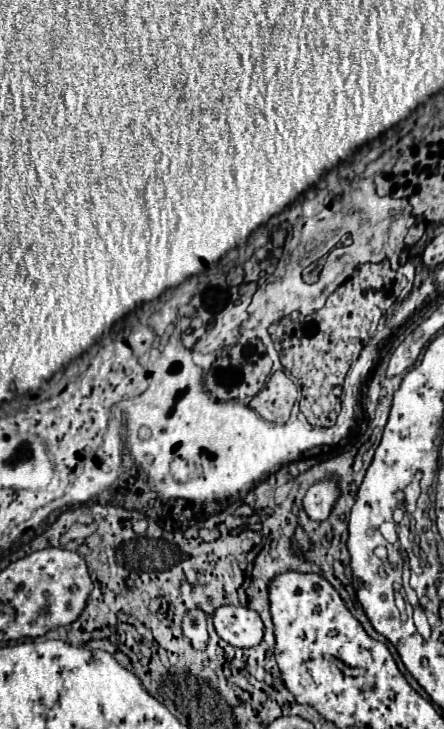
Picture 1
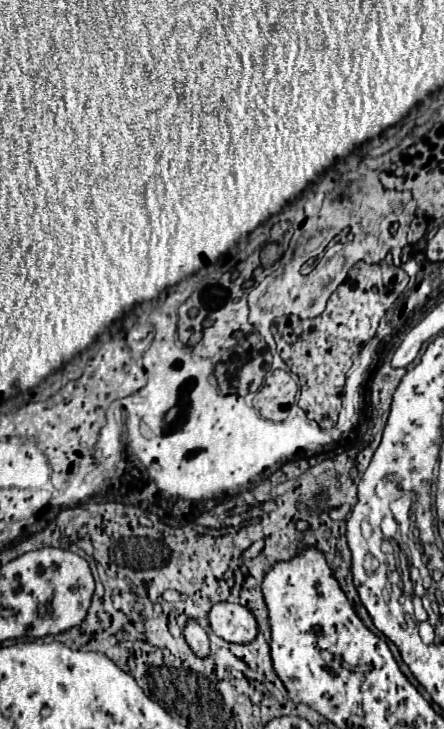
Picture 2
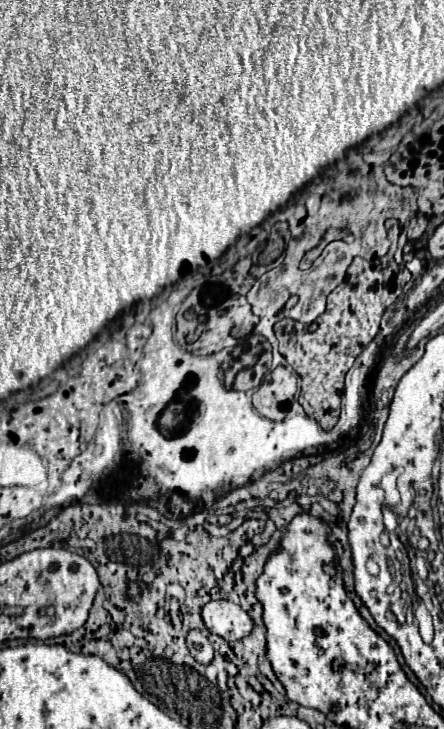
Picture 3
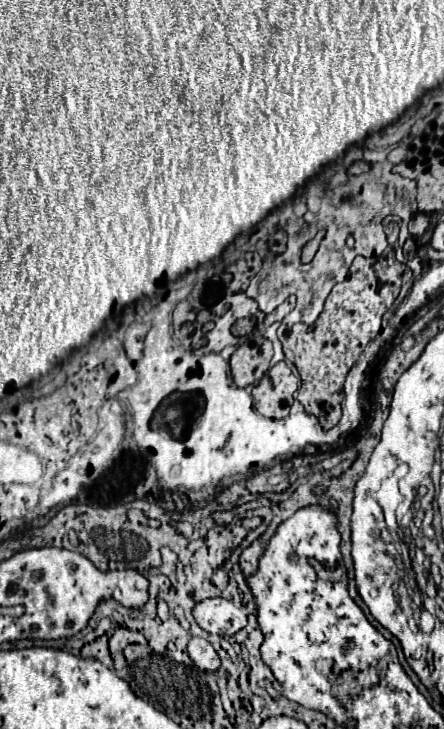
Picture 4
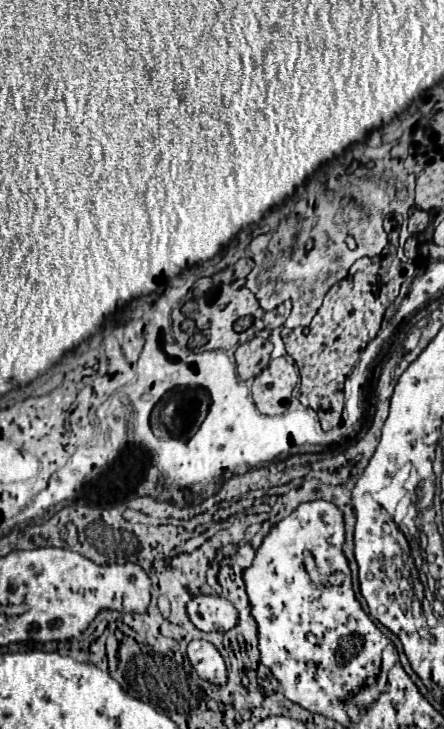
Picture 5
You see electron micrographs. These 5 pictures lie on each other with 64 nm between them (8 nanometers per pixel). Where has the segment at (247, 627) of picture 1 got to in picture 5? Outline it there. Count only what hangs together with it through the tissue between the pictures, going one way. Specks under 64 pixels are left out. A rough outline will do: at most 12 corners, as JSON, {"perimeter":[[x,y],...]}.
{"perimeter":[[194,596],[190,622],[202,632],[226,632],[236,608],[220,596]]}

